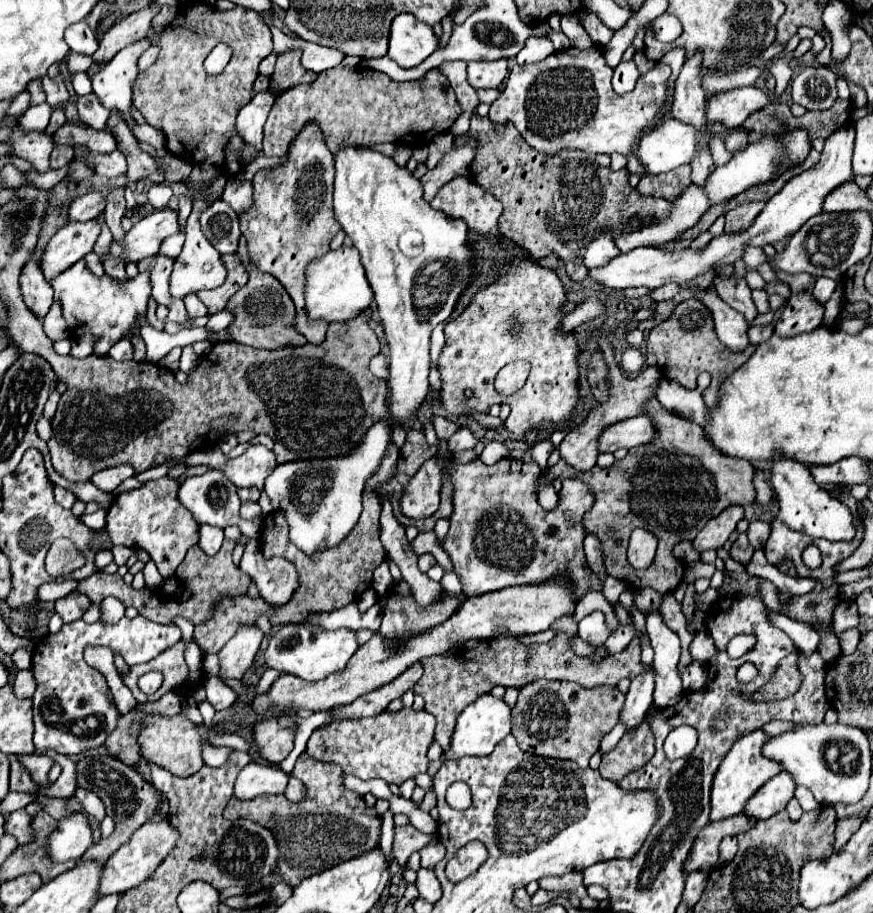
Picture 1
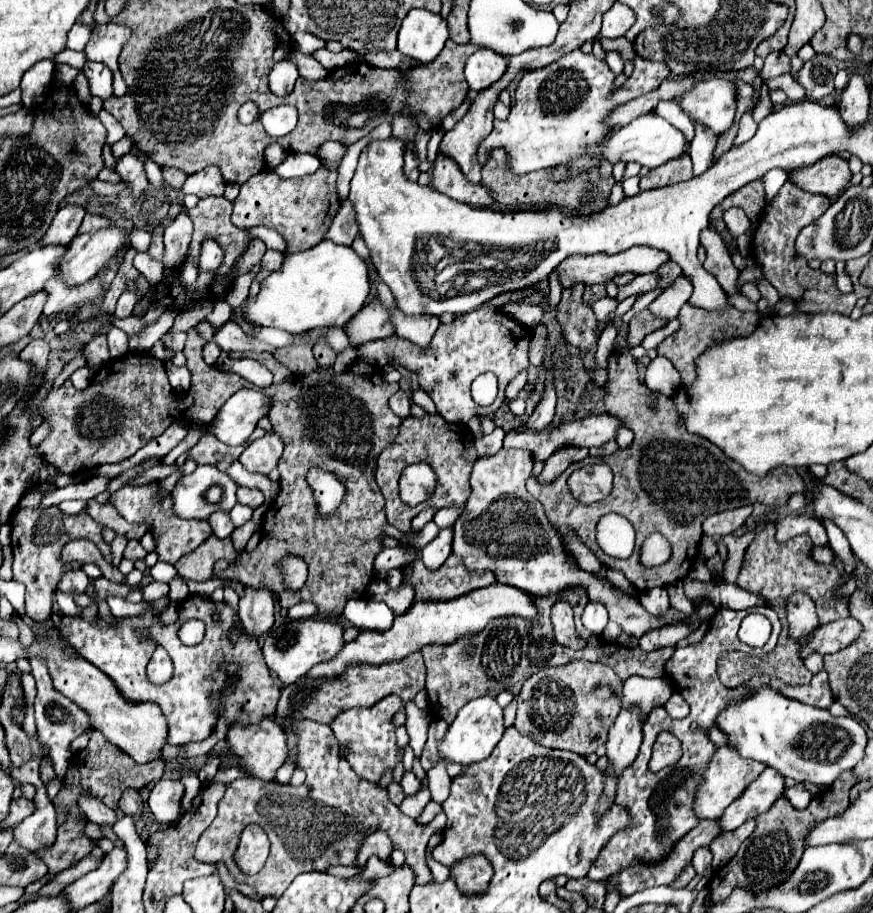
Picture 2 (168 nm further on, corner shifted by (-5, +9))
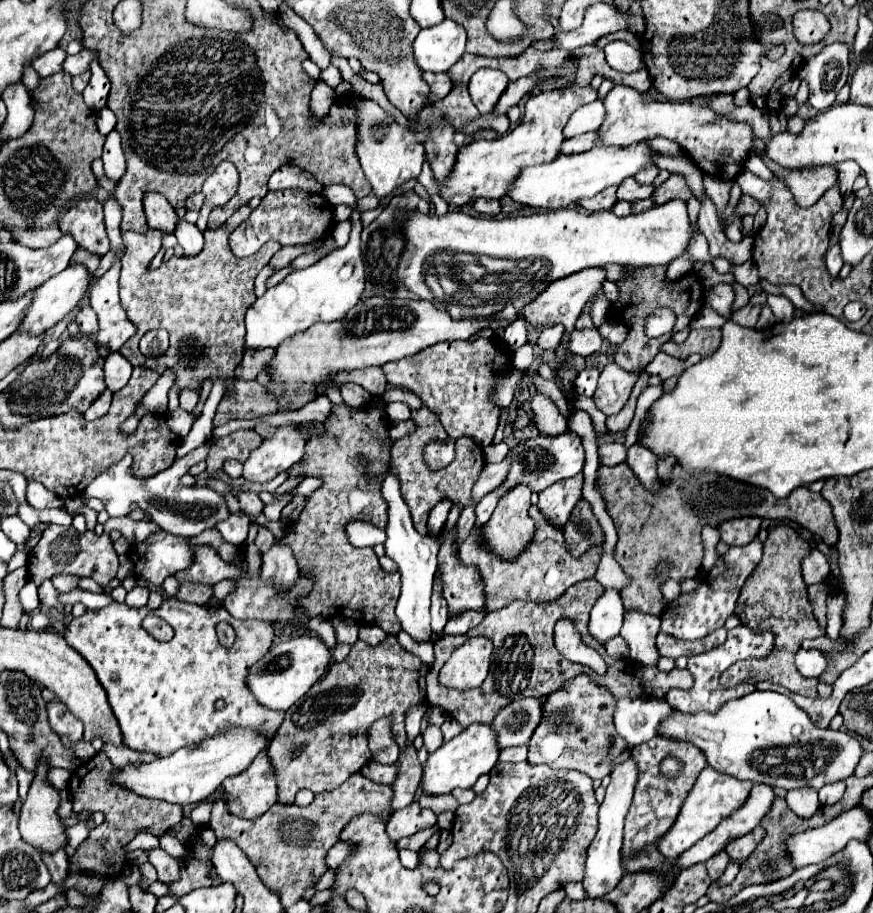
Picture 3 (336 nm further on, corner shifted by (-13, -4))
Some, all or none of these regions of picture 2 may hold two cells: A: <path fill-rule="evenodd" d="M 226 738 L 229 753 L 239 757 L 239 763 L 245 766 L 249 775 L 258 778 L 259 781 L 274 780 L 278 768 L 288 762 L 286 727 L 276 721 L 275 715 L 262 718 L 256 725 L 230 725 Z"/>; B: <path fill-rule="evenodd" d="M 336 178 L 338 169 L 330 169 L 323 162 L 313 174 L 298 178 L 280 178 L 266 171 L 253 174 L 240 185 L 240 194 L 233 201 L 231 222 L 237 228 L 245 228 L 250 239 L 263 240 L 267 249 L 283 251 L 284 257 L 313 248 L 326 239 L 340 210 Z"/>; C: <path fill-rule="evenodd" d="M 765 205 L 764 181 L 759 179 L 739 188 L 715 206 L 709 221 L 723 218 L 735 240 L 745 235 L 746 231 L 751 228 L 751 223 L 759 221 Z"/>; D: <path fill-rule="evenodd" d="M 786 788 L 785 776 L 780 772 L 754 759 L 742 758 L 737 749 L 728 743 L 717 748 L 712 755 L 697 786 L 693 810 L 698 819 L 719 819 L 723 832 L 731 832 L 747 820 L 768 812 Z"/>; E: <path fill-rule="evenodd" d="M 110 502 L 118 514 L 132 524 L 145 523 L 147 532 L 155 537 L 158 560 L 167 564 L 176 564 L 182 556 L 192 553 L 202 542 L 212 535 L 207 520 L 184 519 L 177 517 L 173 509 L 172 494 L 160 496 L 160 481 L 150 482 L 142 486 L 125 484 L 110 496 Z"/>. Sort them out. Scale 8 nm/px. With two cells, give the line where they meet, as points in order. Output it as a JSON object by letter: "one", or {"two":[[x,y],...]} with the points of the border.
{"A":"one","B":{"two":[[245,228],[247,226],[263,224],[277,231],[285,242],[283,251]]},"C":{"two":[[722,217],[730,207],[738,206],[745,212],[751,222]]},"D":{"two":[[767,767],[720,815],[719,819]]},"E":"one"}

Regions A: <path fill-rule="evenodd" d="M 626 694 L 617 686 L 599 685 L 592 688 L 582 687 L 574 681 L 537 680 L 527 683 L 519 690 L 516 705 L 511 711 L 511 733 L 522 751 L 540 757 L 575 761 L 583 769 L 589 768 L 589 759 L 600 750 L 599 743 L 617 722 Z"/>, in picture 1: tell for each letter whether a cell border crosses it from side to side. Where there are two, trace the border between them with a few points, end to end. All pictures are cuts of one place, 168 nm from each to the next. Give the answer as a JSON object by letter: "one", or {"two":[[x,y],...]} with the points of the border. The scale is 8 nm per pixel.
{"A":"one"}

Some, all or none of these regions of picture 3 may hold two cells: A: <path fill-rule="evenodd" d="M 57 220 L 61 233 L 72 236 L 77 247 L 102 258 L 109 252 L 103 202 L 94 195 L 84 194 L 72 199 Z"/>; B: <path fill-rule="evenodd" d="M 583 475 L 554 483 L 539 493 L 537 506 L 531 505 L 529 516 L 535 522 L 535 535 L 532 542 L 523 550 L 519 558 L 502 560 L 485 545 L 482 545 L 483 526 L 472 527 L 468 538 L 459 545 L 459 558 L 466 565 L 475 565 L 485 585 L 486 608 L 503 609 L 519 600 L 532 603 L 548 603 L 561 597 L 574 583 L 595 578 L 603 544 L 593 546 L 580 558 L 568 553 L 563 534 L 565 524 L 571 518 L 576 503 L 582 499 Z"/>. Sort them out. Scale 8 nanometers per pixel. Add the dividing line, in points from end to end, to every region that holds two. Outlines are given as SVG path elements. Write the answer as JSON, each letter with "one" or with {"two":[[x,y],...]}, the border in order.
{"A":"one","B":{"two":[[537,505],[537,508],[547,522],[560,530]]}}

